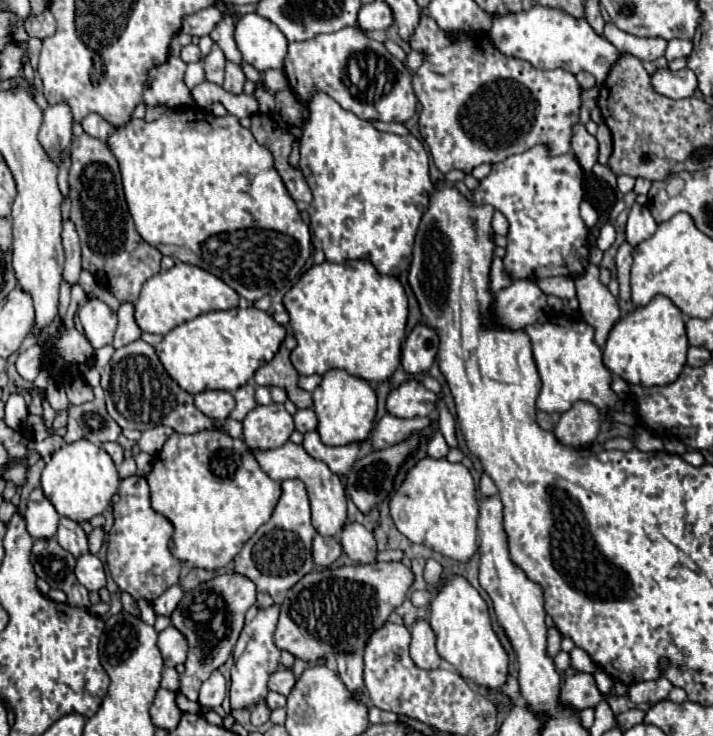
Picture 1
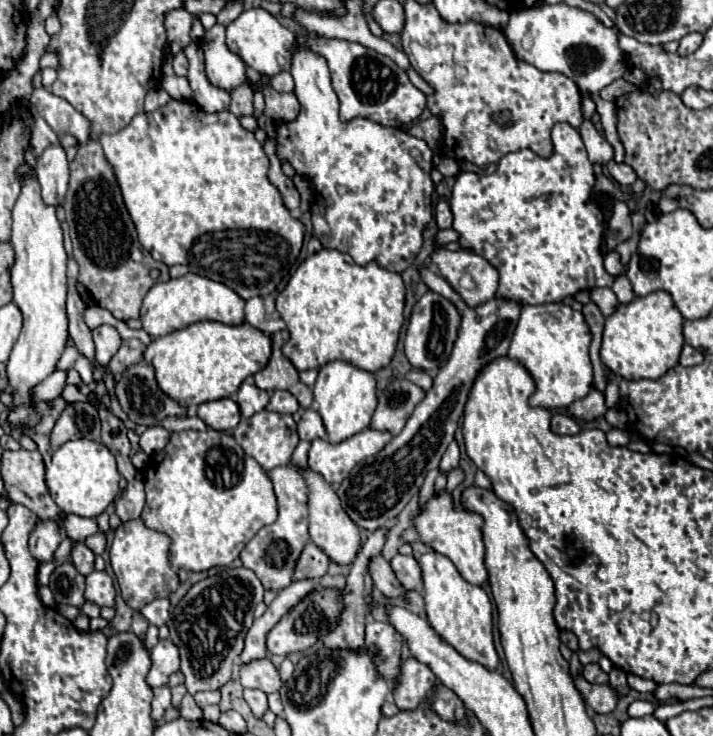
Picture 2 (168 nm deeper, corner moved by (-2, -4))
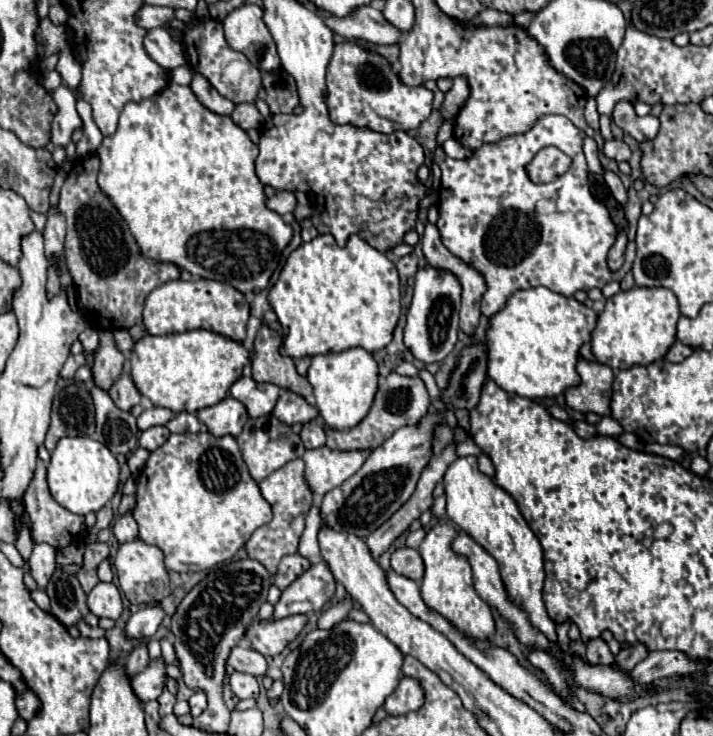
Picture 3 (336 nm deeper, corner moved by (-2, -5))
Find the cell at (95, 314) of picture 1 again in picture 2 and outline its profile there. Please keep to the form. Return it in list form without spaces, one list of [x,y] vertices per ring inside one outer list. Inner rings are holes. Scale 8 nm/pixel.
[[[100,326],[96,330],[92,330],[94,342],[96,342],[96,362],[100,366],[106,366],[112,358],[112,354],[116,354],[116,350],[122,346],[122,338],[118,334],[116,328],[112,326]]]

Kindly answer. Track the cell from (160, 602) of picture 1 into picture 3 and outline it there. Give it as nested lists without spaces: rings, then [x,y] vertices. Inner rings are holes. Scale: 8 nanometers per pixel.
[[[160,605],[144,607],[128,619],[126,635],[130,639],[138,639],[138,635],[140,637],[152,637],[156,633],[156,629],[160,627],[162,619],[164,619],[164,609]]]

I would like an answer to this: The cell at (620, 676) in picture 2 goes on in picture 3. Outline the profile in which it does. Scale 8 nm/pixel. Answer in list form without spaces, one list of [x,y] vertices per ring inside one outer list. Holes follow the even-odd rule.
[[[636,645],[636,647],[630,647],[630,649],[624,649],[624,651],[620,651],[618,655],[616,655],[616,667],[620,667],[620,671],[632,671],[634,669],[634,665],[636,663],[640,663],[644,657],[648,655],[648,651],[646,651],[646,647],[640,647],[640,645]]]

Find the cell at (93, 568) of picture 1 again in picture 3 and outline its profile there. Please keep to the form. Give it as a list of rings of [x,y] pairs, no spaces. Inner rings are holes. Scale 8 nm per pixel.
[[[100,581],[88,593],[88,609],[96,617],[110,617],[116,621],[122,613],[122,599],[120,599],[120,591],[116,589],[116,585]]]

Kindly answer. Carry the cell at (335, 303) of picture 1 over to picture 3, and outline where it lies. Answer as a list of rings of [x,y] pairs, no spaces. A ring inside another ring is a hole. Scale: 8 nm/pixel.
[[[318,235],[290,253],[268,301],[284,329],[282,353],[292,359],[340,353],[352,347],[376,353],[392,341],[392,331],[400,319],[400,279],[394,263],[384,253],[368,247],[358,235],[352,235],[346,247],[338,247],[332,235]]]

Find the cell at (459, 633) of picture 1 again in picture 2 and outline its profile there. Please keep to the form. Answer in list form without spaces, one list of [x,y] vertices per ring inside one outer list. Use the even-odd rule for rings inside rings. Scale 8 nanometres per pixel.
[[[434,550],[422,554],[418,562],[424,576],[426,614],[432,628],[464,658],[480,662],[488,670],[496,670],[500,662],[492,638],[492,602],[488,594],[480,586],[466,582],[452,564],[452,560]]]

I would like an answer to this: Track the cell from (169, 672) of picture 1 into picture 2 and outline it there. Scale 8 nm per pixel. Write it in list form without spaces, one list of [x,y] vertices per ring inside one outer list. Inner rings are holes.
[[[154,688],[154,700],[152,700],[152,718],[160,720],[164,710],[170,706],[170,688]]]

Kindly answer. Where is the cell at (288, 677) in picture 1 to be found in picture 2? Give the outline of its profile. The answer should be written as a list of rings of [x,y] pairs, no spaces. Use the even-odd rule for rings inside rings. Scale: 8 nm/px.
[[[268,658],[246,662],[240,666],[240,682],[244,688],[260,688],[266,694],[278,692],[282,686],[282,680],[278,676],[278,670]]]

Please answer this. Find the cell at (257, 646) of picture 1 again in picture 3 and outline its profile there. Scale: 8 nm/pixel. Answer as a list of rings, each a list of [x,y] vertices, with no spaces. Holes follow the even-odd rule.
[[[324,561],[304,571],[290,587],[282,591],[280,601],[274,605],[272,619],[282,619],[296,613],[314,613],[334,593],[334,577]]]

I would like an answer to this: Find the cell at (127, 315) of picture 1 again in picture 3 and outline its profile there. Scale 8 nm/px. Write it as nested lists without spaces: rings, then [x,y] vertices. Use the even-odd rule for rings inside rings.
[[[122,371],[120,377],[116,379],[116,383],[110,387],[108,391],[112,395],[112,401],[122,409],[122,411],[130,411],[132,405],[140,403],[140,391],[136,389],[132,377],[128,371]]]

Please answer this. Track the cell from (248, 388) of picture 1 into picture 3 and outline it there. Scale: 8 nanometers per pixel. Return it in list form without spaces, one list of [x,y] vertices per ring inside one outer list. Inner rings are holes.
[[[240,377],[232,387],[230,395],[244,403],[250,417],[262,417],[272,411],[278,399],[278,387],[272,383],[256,383],[252,377]]]

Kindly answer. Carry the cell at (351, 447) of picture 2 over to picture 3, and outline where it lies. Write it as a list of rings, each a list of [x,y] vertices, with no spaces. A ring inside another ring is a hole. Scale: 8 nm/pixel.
[[[318,447],[318,449],[308,449],[304,453],[304,463],[306,463],[306,481],[310,489],[318,495],[324,497],[328,491],[344,483],[348,477],[352,477],[362,463],[368,459],[372,449],[356,449],[356,451],[340,451],[340,449],[330,449],[330,447]]]

